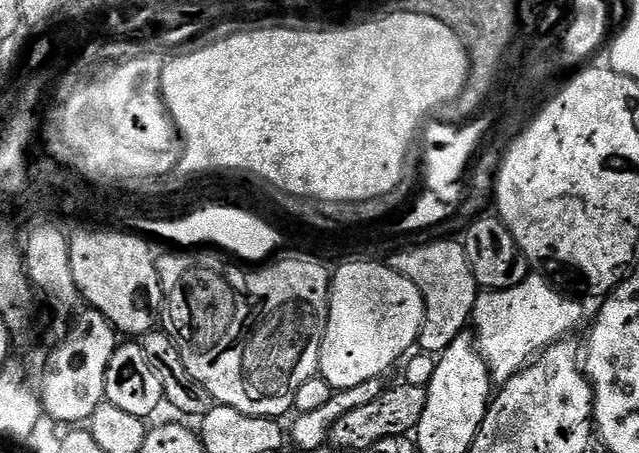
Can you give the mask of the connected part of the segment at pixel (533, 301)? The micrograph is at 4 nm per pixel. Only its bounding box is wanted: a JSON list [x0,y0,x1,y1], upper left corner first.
[471,274,581,386]

